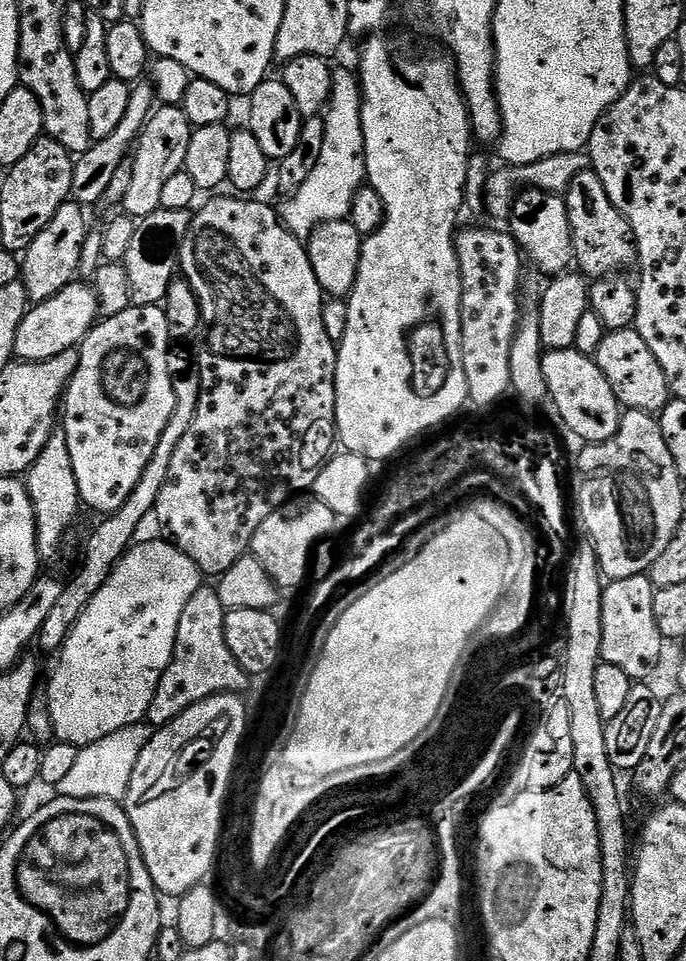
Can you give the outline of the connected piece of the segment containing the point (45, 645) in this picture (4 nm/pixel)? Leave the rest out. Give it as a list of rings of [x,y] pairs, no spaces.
[[[192,372],[192,374],[184,376],[177,375],[174,382],[174,414],[171,415],[166,430],[162,432],[162,438],[159,439],[154,456],[147,463],[146,470],[143,471],[142,478],[139,479],[138,485],[131,492],[130,498],[123,503],[118,511],[101,519],[104,521],[93,530],[84,550],[82,566],[76,576],[65,583],[61,597],[58,598],[57,602],[54,602],[54,607],[50,610],[49,617],[43,622],[42,630],[37,636],[38,646],[40,644],[44,650],[56,652],[63,647],[65,638],[68,637],[70,629],[73,628],[73,624],[77,621],[82,610],[89,604],[90,598],[101,589],[117,562],[131,547],[142,520],[155,511],[158,494],[161,493],[161,488],[169,476],[170,461],[177,449],[178,442],[182,440],[183,435],[190,428],[190,422],[193,421],[193,416],[197,410],[198,394],[200,393],[197,373]]]

